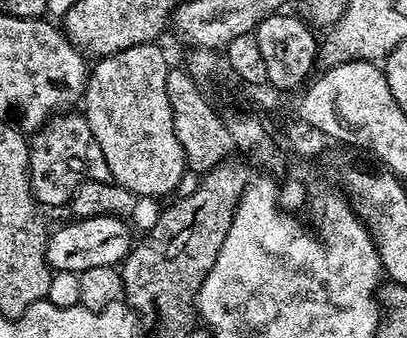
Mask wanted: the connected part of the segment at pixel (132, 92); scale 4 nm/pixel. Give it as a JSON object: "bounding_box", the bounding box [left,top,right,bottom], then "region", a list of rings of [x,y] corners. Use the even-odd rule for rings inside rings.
{"bounding_box":[83,43,187,198],"region":[[[158,43],[133,45],[100,59],[88,75],[83,97],[84,118],[105,156],[105,162],[109,164],[112,181],[129,188],[141,198],[171,193],[180,184],[184,172],[187,172],[184,149],[173,129],[172,108],[166,95],[166,77],[171,66],[160,48]]]}

